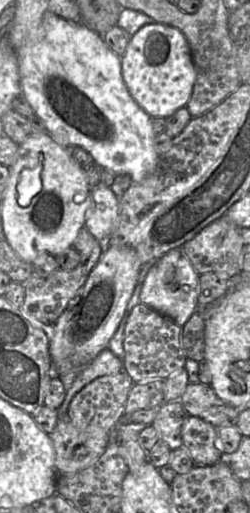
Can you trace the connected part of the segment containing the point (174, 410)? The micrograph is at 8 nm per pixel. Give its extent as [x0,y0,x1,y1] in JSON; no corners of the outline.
[153,401,188,451]

